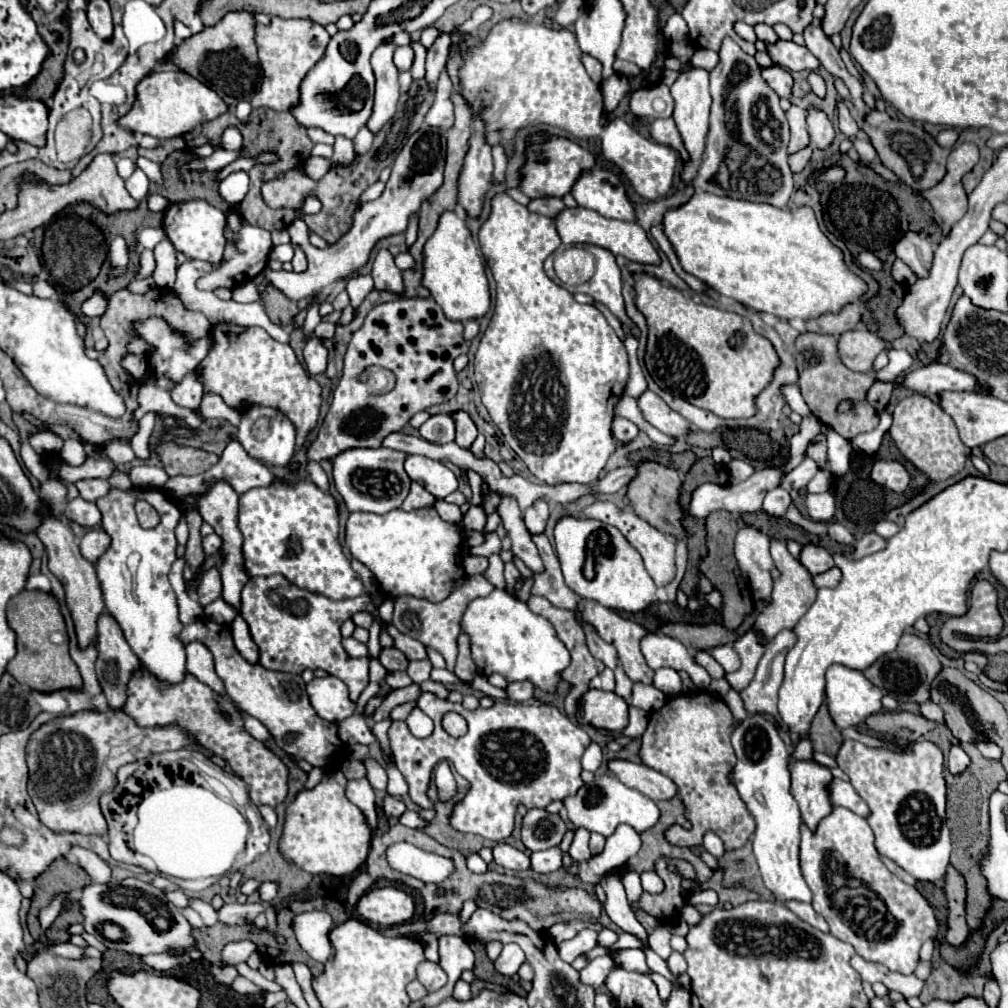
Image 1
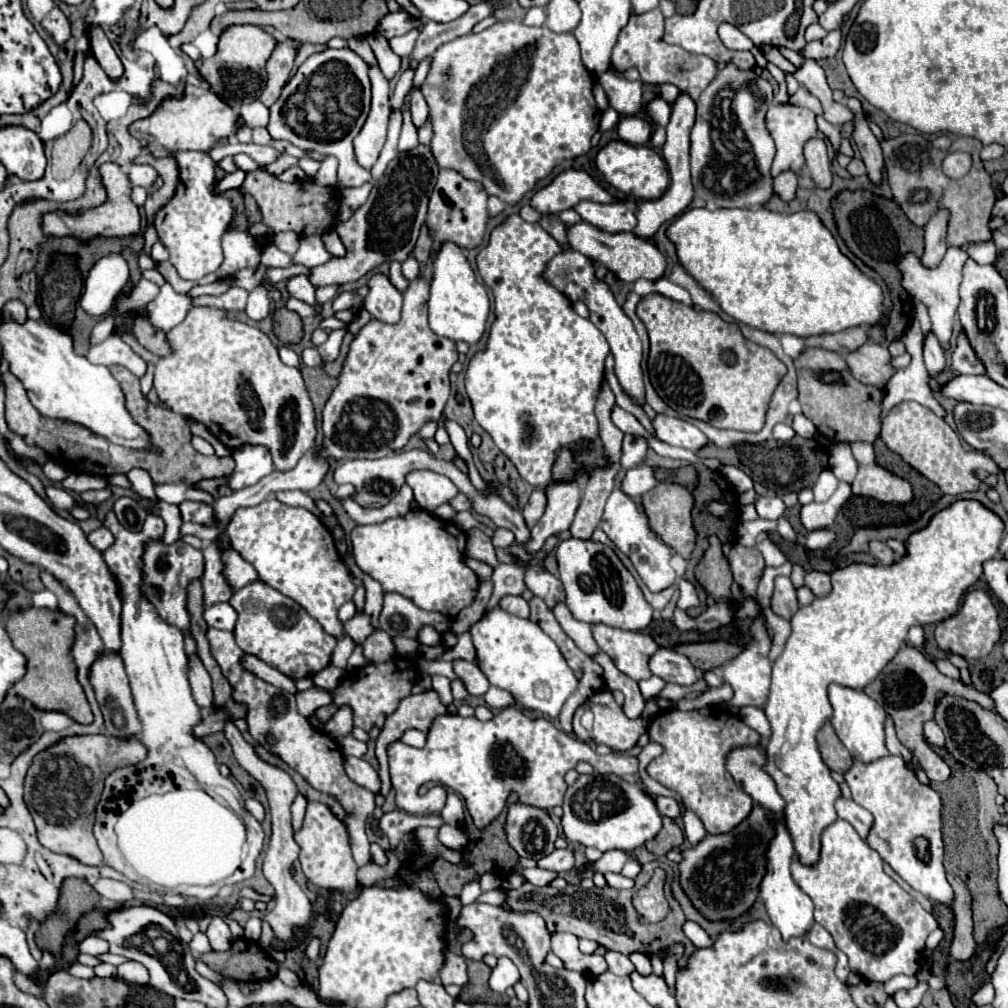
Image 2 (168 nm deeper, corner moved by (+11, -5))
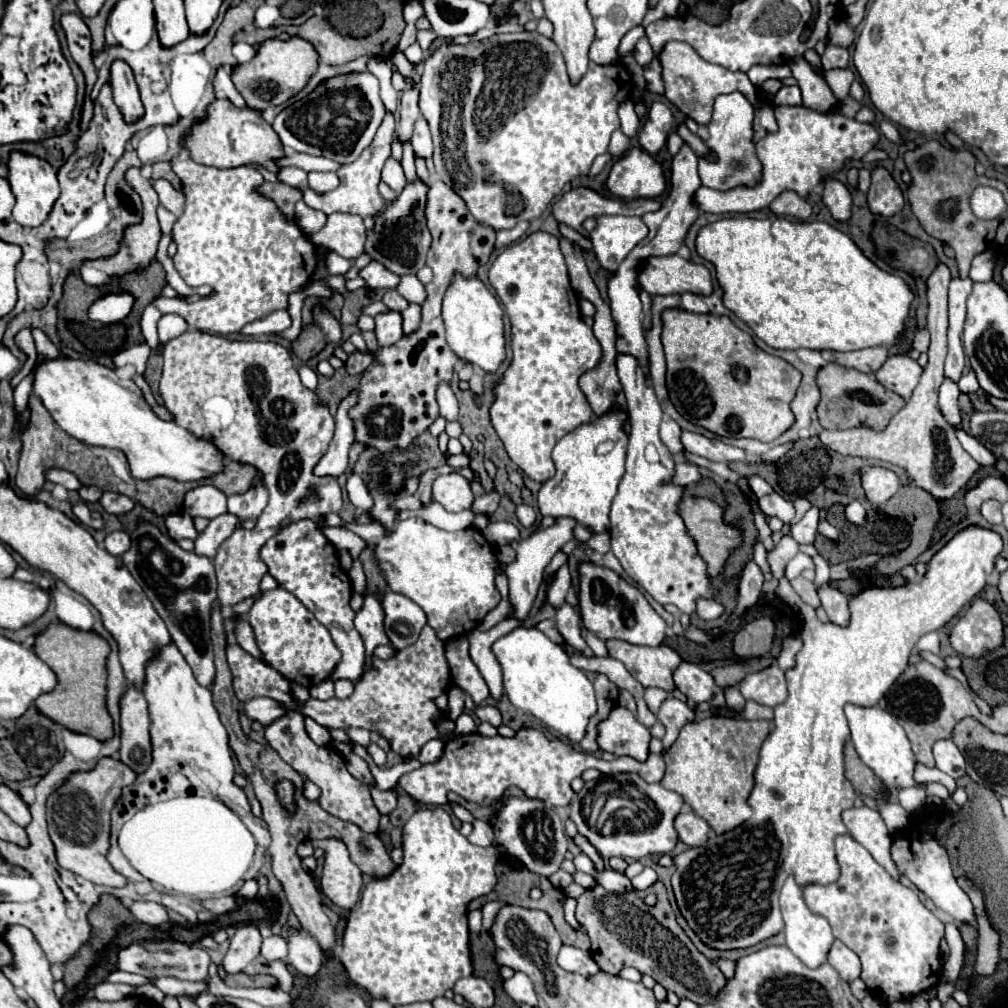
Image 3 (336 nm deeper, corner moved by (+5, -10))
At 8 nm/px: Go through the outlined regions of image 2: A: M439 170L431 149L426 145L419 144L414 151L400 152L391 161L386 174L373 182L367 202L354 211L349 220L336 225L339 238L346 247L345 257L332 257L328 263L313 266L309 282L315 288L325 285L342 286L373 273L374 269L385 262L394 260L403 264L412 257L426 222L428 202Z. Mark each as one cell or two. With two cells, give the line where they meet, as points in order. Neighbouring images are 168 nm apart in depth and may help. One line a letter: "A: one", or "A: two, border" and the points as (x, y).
A: one

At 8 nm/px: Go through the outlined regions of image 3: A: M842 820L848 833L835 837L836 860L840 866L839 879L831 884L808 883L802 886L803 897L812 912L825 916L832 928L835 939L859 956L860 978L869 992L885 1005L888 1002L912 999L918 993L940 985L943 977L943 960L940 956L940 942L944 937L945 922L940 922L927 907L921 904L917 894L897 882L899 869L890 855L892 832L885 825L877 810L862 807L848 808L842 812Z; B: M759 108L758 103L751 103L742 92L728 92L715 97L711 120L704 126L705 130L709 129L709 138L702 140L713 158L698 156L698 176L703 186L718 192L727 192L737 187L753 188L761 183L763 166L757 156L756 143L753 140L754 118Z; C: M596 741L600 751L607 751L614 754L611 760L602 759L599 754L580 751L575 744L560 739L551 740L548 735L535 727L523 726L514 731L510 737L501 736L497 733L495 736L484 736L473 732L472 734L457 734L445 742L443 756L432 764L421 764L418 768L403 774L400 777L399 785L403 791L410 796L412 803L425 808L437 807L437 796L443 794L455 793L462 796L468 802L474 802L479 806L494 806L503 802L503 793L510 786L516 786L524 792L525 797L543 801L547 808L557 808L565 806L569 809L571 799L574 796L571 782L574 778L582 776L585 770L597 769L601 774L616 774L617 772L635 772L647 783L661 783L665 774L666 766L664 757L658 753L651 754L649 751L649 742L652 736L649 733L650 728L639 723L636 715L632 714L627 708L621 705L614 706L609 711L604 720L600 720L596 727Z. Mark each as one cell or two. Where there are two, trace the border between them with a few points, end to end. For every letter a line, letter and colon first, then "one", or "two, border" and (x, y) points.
A: two, border (848, 833), (872, 856), (896, 879)
B: one
C: two, border (649, 752), (642, 761), (630, 755), (614, 757)

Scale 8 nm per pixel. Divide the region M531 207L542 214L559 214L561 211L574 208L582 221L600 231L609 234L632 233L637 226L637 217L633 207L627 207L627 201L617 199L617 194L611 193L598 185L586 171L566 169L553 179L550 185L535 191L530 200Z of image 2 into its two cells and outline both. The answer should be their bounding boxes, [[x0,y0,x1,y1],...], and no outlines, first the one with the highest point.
[[531,169,620,214],[574,201,638,233]]

